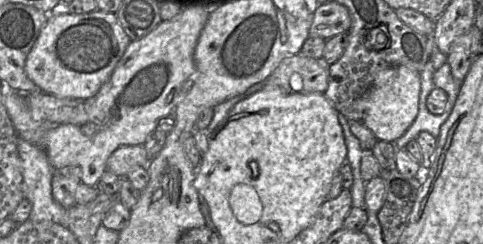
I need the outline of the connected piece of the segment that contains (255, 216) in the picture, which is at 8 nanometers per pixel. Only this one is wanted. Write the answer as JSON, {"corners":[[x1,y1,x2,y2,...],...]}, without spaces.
{"corners":[[237,184,232,188,229,204,236,219,245,225,256,223,262,215,260,197,248,184]]}

